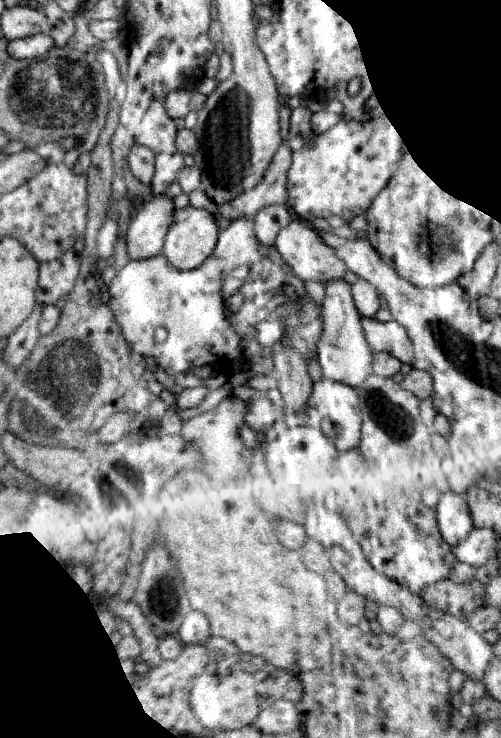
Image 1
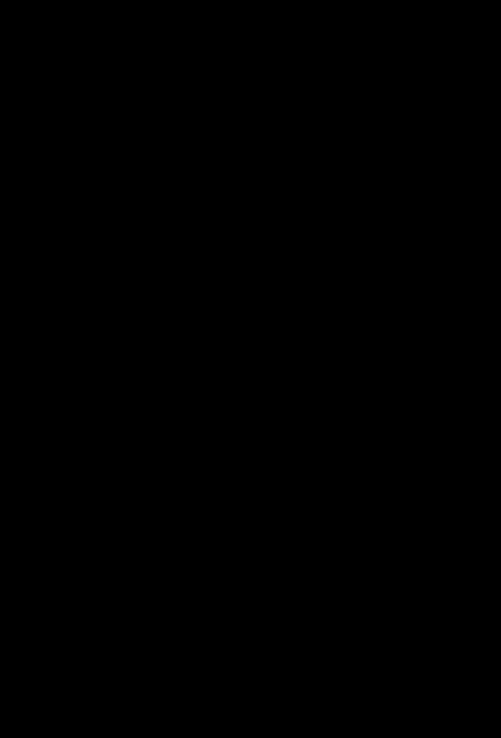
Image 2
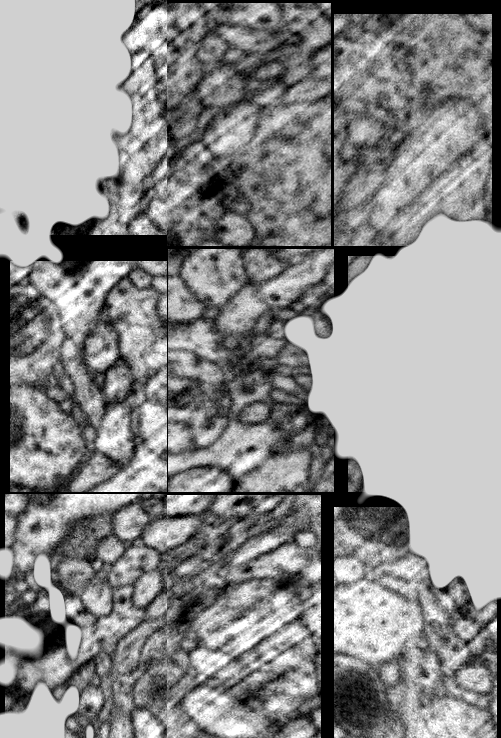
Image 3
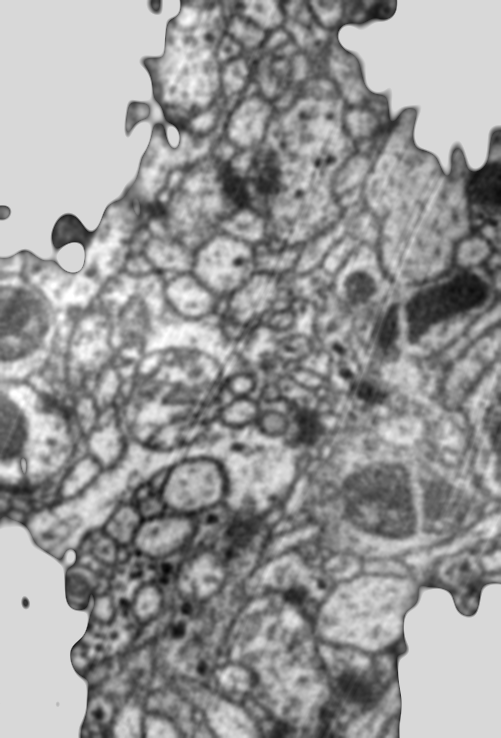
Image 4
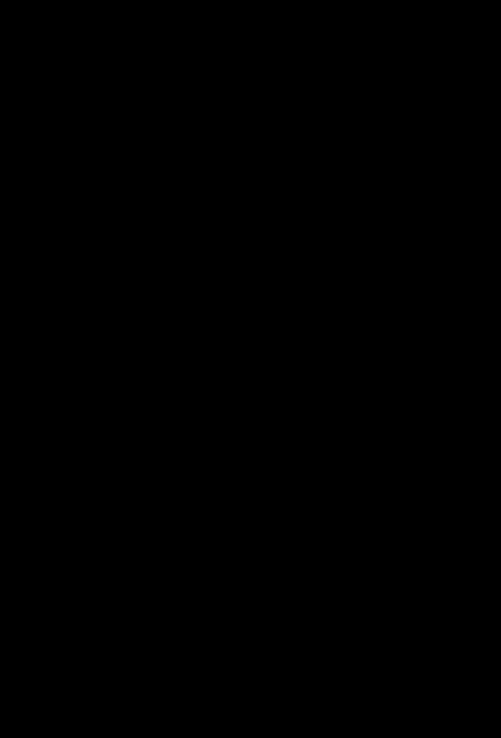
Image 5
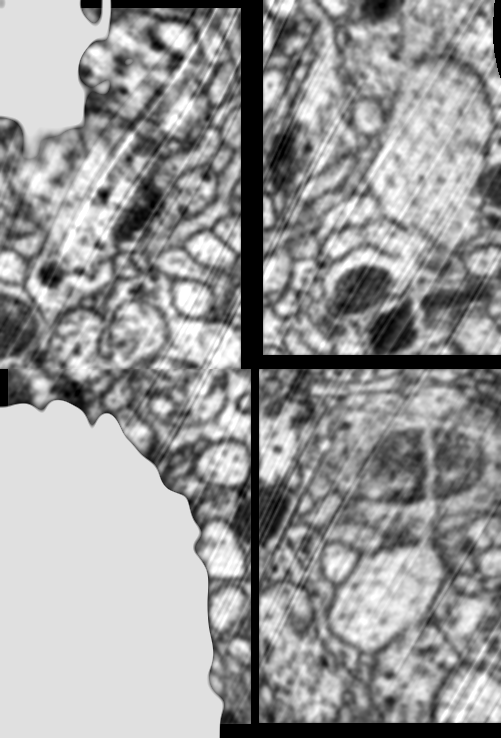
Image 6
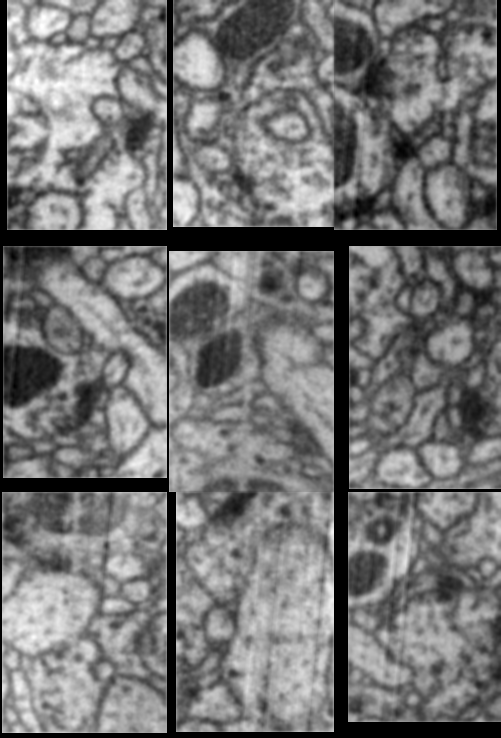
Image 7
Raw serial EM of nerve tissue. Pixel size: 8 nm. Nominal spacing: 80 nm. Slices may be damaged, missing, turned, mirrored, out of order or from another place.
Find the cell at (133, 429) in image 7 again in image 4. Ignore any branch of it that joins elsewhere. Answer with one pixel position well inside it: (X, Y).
(127, 730)

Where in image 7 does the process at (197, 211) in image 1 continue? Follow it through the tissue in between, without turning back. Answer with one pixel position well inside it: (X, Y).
(55, 216)

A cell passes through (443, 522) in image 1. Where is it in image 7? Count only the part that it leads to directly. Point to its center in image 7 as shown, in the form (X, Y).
(451, 344)

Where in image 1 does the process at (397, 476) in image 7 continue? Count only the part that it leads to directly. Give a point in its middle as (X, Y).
(335, 411)

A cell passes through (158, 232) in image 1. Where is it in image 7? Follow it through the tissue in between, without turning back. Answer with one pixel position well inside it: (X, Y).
(131, 278)

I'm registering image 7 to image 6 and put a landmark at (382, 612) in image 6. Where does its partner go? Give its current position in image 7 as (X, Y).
(42, 622)

